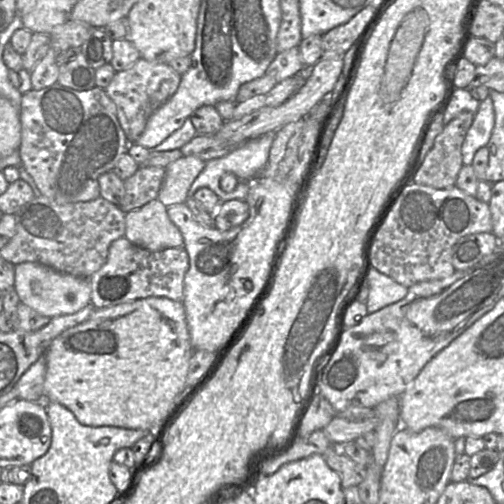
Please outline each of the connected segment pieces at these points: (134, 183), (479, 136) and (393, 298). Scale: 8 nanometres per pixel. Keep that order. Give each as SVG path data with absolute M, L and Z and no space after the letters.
M140 166L132 177L124 181L125 196L119 209L127 214L157 199L165 175L163 167Z
M487 97L480 102L479 108L474 115L472 125L470 126L462 144L462 161L464 165L472 165L475 153L481 147L485 147L490 140L492 130L495 125L495 114L493 101Z
M372 267L368 274L369 295L366 301L368 314L402 300L408 288Z

